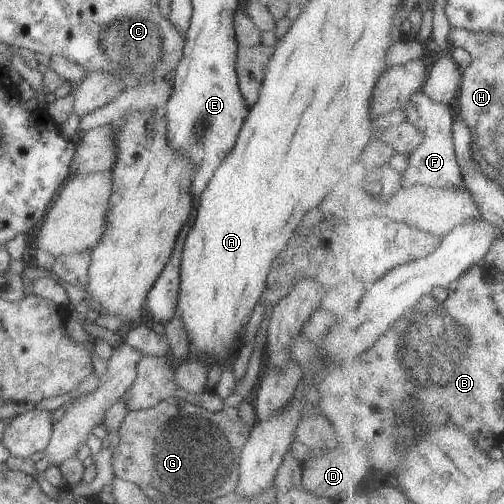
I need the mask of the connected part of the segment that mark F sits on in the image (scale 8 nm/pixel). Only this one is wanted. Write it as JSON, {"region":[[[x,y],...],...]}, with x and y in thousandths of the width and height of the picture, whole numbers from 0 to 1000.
{"region":[[[843,177],[823,183],[808,202],[802,220],[810,242],[815,242],[831,262],[839,262],[835,290],[812,308],[812,325],[798,345],[796,365],[843,367],[867,373],[923,371],[915,329],[907,321],[903,284],[899,278],[899,230],[903,216],[895,204],[871,204],[855,198]]]}

